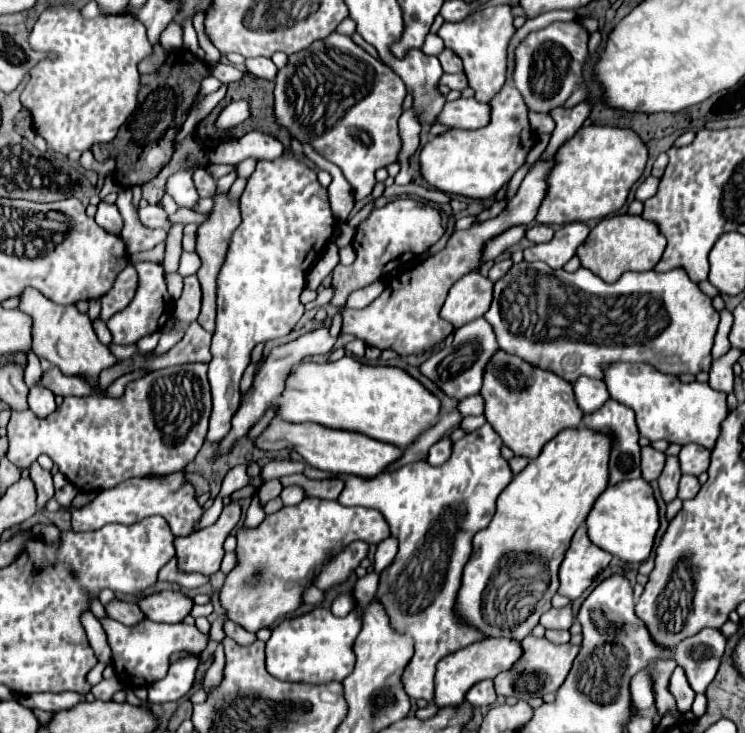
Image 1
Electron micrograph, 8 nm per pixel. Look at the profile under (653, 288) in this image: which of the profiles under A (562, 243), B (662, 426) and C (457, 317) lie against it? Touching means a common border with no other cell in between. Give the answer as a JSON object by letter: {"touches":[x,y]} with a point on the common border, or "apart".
{"A":{"touches":[543,262]},"B":{"touches":[638,362]},"C":{"touches":[492,299]}}

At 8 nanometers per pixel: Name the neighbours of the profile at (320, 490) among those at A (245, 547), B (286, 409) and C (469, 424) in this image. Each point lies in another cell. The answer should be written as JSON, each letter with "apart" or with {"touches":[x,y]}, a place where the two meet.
{"A":{"touches":[321,497]},"B":"apart","C":"apart"}

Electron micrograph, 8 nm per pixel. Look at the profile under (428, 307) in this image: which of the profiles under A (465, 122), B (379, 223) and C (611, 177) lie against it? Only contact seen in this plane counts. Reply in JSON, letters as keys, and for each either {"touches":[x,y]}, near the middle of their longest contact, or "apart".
{"A":"apart","B":{"touches":[407,264]},"C":{"touches":[546,189]}}

